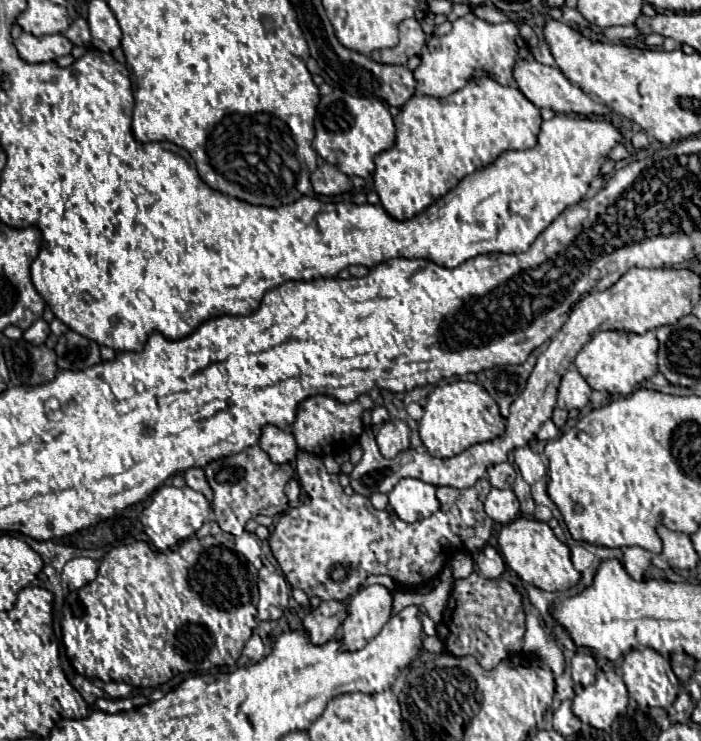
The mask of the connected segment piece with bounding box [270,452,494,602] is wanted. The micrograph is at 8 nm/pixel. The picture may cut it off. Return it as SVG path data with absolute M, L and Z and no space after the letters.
M298 452L296 472L300 478L300 486L310 496L310 502L298 508L290 508L288 512L280 516L276 528L270 534L270 548L286 580L292 584L292 588L300 588L308 596L344 602L348 600L348 596L352 596L360 588L360 584L364 582L364 576L370 576L370 574L386 574L398 584L408 586L408 590L420 590L442 572L444 564L456 552L474 554L482 550L492 536L494 522L484 512L484 500L492 488L488 478L486 480L482 478L478 482L480 486L464 488L464 490L438 486L436 488L436 496L440 500L438 512L434 512L430 518L422 518L414 524L406 524L388 510L376 510L366 496L360 496L360 494L346 496L338 482L338 474L326 472L322 460L310 452Z

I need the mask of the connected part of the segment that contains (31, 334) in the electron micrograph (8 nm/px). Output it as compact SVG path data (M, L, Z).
M40 318L40 320L36 320L36 322L34 322L26 332L24 332L24 340L30 342L30 344L40 346L40 344L46 342L48 334L50 334L50 328L48 328L48 324Z

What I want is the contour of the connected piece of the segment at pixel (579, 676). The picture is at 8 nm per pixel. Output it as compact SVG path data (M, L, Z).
M577 652L571 660L571 674L575 684L586 687L596 680L597 664L589 653Z

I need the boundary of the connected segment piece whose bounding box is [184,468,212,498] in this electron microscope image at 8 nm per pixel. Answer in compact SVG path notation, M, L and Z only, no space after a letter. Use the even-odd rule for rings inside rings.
M190 468L190 470L186 470L184 478L186 478L186 484L188 484L192 490L198 490L198 492L206 494L208 498L212 496L212 492L210 492L210 488L208 488L208 482L206 482L206 478L204 478L204 470L202 470L202 468Z

